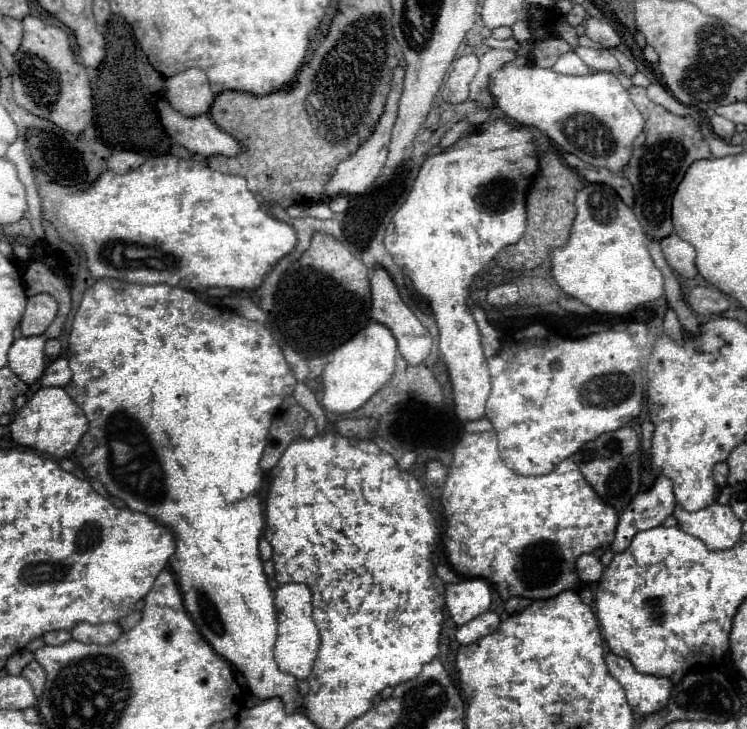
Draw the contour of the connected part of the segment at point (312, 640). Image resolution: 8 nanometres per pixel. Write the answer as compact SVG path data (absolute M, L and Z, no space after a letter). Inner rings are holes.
M284 584L276 590L276 612L278 612L278 638L274 646L274 658L278 668L292 674L296 680L304 680L312 672L320 648L320 634L312 618L312 592L304 584Z

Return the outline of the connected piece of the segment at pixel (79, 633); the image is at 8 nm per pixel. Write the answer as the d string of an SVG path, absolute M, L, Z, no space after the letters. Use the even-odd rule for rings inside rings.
M80 622L72 630L72 638L78 642L96 642L96 644L108 644L116 642L122 634L122 628L118 622L108 622L108 624L88 624Z

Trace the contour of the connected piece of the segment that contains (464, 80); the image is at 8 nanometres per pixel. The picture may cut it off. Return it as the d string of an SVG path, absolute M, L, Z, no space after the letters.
M466 54L466 56L460 56L456 62L454 62L454 68L452 72L448 74L446 82L442 84L440 92L442 92L442 98L446 102L452 102L452 104L458 104L458 102L464 102L468 98L468 86L474 78L474 74L478 72L478 58L476 54Z

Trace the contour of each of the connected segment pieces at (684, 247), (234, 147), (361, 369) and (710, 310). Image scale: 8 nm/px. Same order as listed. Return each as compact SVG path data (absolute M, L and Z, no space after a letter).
M670 234L668 238L660 240L662 252L666 262L670 264L670 268L684 276L684 278L694 278L696 276L696 250L682 238L678 238L676 234Z
M158 102L160 120L170 134L170 138L194 154L208 156L238 156L240 144L224 130L220 130L208 114L196 118L184 118L180 112L172 110L168 102Z
M370 322L354 338L334 350L332 362L322 372L324 396L322 406L332 414L350 414L364 406L386 382L390 382L396 366L396 340L386 326Z
M696 286L696 288L692 288L686 296L686 302L690 304L690 308L696 314L702 314L702 316L722 314L730 306L728 296L722 290L718 290L716 286Z

